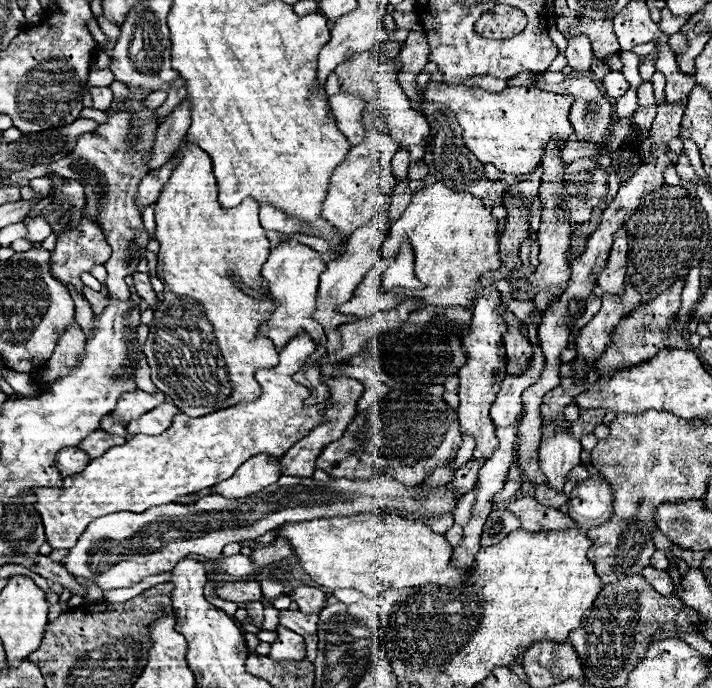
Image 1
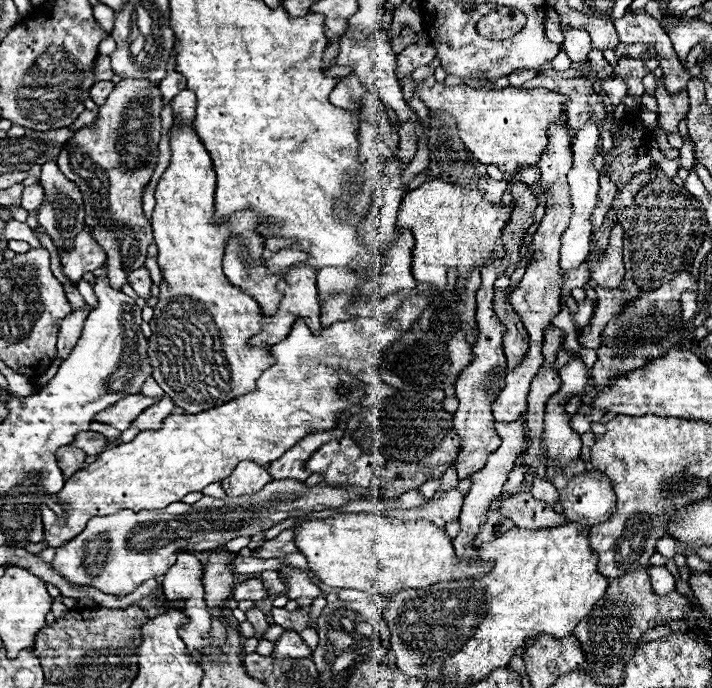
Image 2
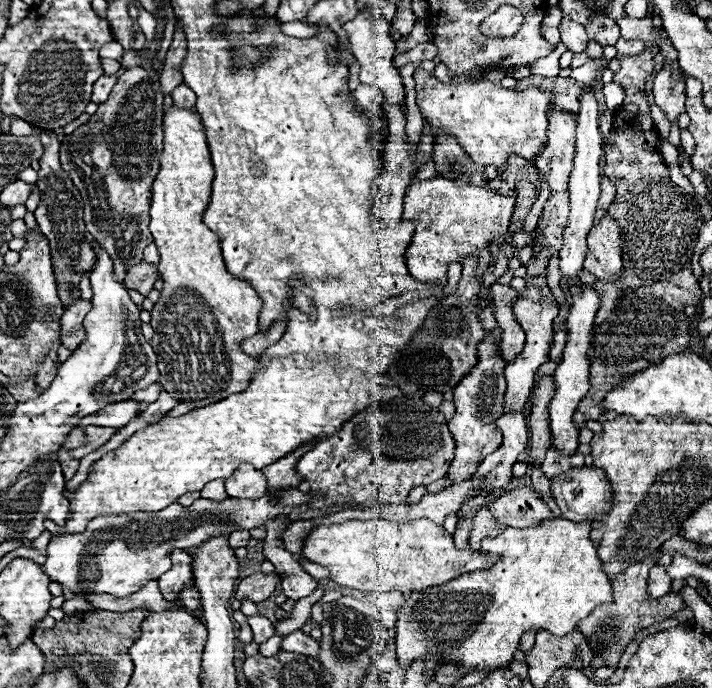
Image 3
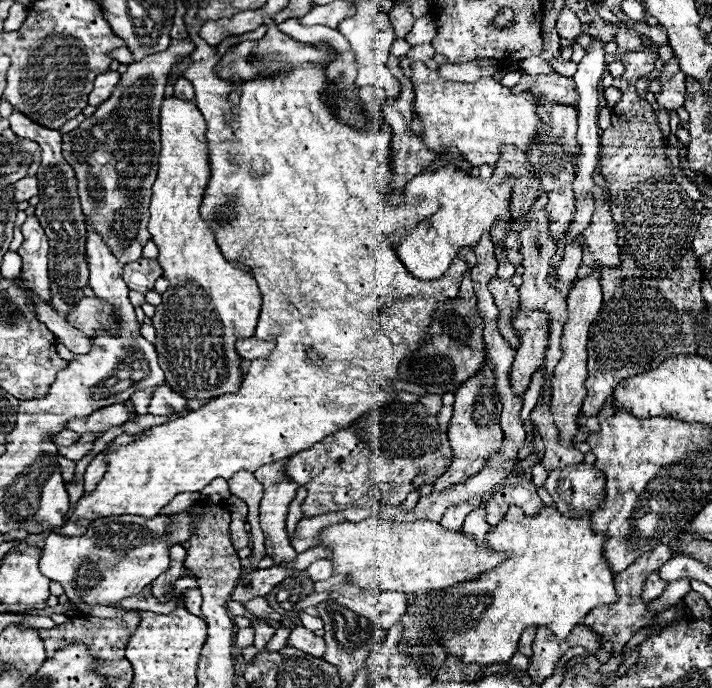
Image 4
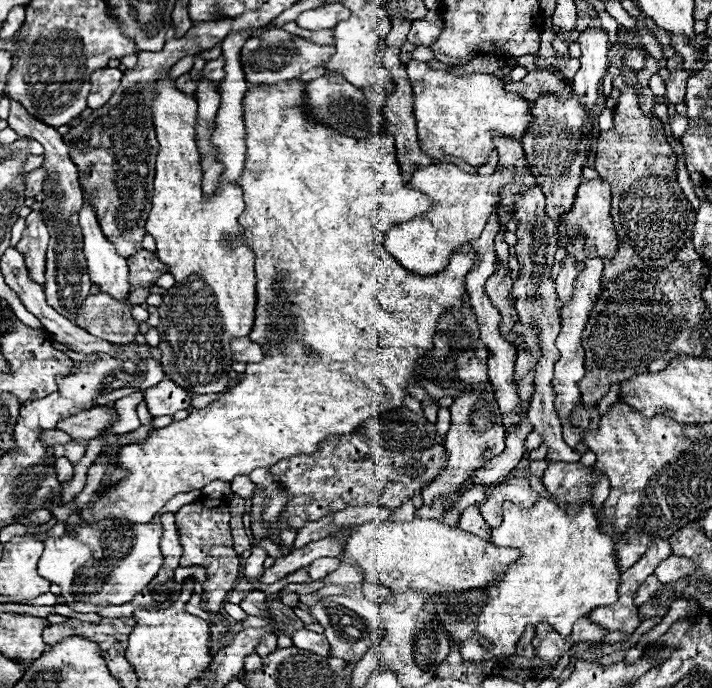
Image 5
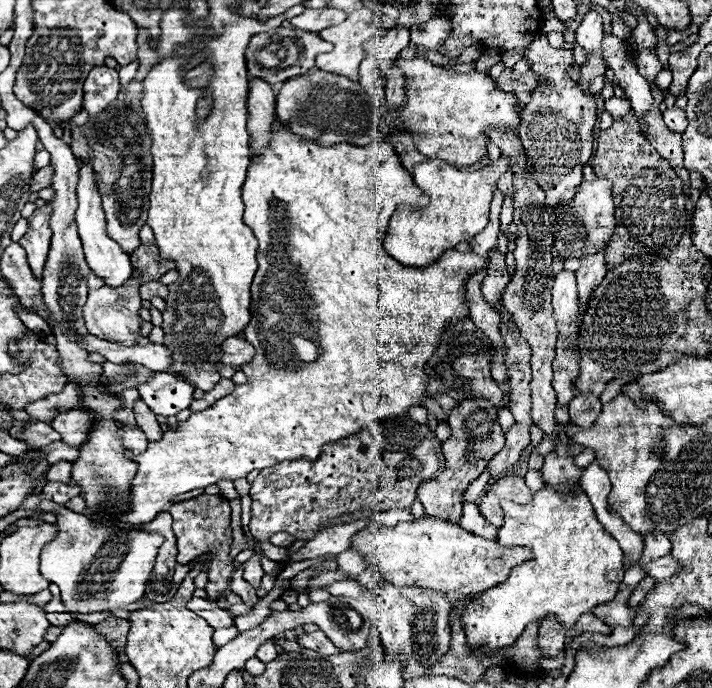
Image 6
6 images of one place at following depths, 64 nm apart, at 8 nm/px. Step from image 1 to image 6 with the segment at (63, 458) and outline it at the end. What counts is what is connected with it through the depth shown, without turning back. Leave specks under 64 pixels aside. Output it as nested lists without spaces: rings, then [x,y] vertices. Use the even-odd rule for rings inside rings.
[[[66,460],[52,464],[52,468],[48,472],[48,480],[50,482],[70,482],[72,480],[72,464]]]

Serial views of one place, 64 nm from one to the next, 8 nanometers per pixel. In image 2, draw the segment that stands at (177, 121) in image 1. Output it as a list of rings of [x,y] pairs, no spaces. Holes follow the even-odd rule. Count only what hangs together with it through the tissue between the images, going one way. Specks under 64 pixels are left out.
[[[182,90],[172,102],[172,116],[178,122],[192,124],[196,116],[196,95],[192,90]]]

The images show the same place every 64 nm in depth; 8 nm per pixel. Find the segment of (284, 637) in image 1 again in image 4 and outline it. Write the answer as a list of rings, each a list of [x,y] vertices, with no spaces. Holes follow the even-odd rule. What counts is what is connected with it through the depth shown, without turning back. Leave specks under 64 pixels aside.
[[[298,626],[292,630],[290,638],[288,638],[288,648],[296,648],[296,650],[302,650],[306,654],[312,654],[312,656],[322,656],[324,654],[324,640],[322,638],[316,638],[310,630]]]

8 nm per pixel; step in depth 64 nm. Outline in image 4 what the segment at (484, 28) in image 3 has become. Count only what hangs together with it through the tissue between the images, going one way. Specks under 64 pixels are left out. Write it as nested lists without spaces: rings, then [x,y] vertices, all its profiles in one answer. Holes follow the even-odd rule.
[[[502,8],[502,10],[498,12],[498,16],[494,18],[492,24],[494,24],[496,28],[510,28],[510,26],[514,24],[514,10]]]

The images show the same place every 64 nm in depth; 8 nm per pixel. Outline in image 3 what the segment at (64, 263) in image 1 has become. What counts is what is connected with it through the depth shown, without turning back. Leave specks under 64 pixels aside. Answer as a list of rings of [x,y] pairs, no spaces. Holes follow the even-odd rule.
[[[82,242],[82,248],[78,252],[78,258],[74,260],[74,272],[90,272],[96,264],[94,248],[90,242]]]

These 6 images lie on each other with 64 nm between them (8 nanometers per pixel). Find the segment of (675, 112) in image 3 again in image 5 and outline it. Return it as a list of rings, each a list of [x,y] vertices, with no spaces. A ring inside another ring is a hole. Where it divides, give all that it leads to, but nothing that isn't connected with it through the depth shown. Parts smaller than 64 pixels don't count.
[[[672,56],[672,58],[666,62],[666,68],[670,70],[670,78],[666,80],[664,104],[680,104],[680,102],[684,100],[686,80],[692,76],[692,72],[682,70],[682,58],[680,58],[680,56]]]

